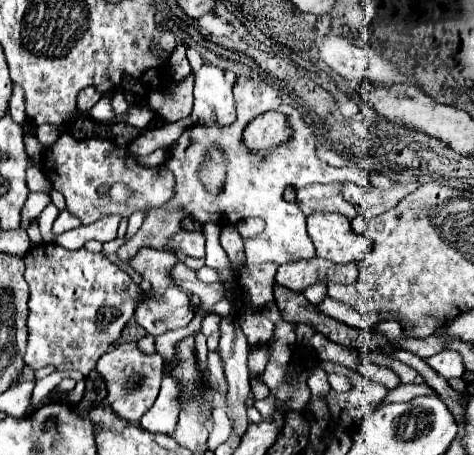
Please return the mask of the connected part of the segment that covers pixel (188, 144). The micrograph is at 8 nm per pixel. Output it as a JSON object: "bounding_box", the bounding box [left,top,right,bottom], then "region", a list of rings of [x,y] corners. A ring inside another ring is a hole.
{"bounding_box":[116,77,368,265],"region":[[[238,77],[234,81],[234,101],[236,101],[236,121],[230,125],[220,125],[220,123],[210,123],[210,125],[192,125],[188,127],[176,143],[172,143],[172,155],[164,163],[166,169],[170,169],[176,177],[176,189],[174,195],[168,203],[162,207],[152,207],[144,211],[144,223],[142,229],[138,231],[136,239],[130,239],[124,243],[116,255],[118,261],[128,265],[136,253],[142,247],[154,247],[154,249],[164,249],[168,251],[168,241],[172,235],[182,231],[182,221],[184,219],[196,219],[200,225],[206,223],[218,223],[218,225],[230,225],[238,223],[240,219],[246,217],[262,217],[266,221],[266,229],[262,235],[250,239],[246,243],[246,261],[248,265],[258,265],[258,263],[288,263],[290,259],[312,259],[314,257],[314,245],[310,239],[306,217],[298,208],[296,203],[284,200],[283,193],[286,187],[302,189],[312,183],[326,183],[326,181],[352,181],[366,185],[368,175],[360,173],[352,167],[332,167],[324,161],[318,159],[316,155],[316,133],[310,123],[306,123],[304,115],[300,113],[298,105],[284,105],[280,99],[280,91],[266,83],[260,77]],[[264,111],[282,111],[292,123],[292,139],[285,144],[278,145],[271,149],[265,156],[250,153],[244,143],[242,143],[242,129],[244,125],[256,117],[258,113]],[[212,143],[218,143],[230,157],[230,177],[224,185],[224,191],[212,199],[202,185],[198,183],[198,165],[204,159],[206,147]]]}

